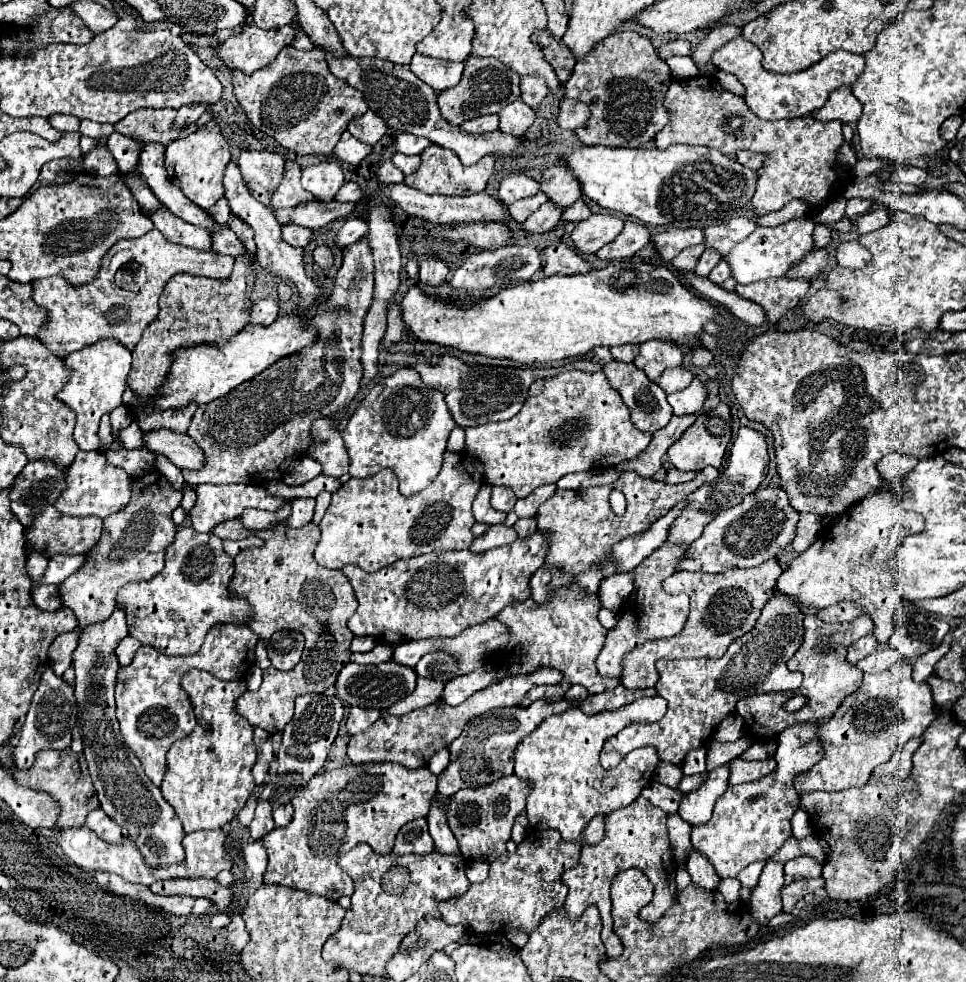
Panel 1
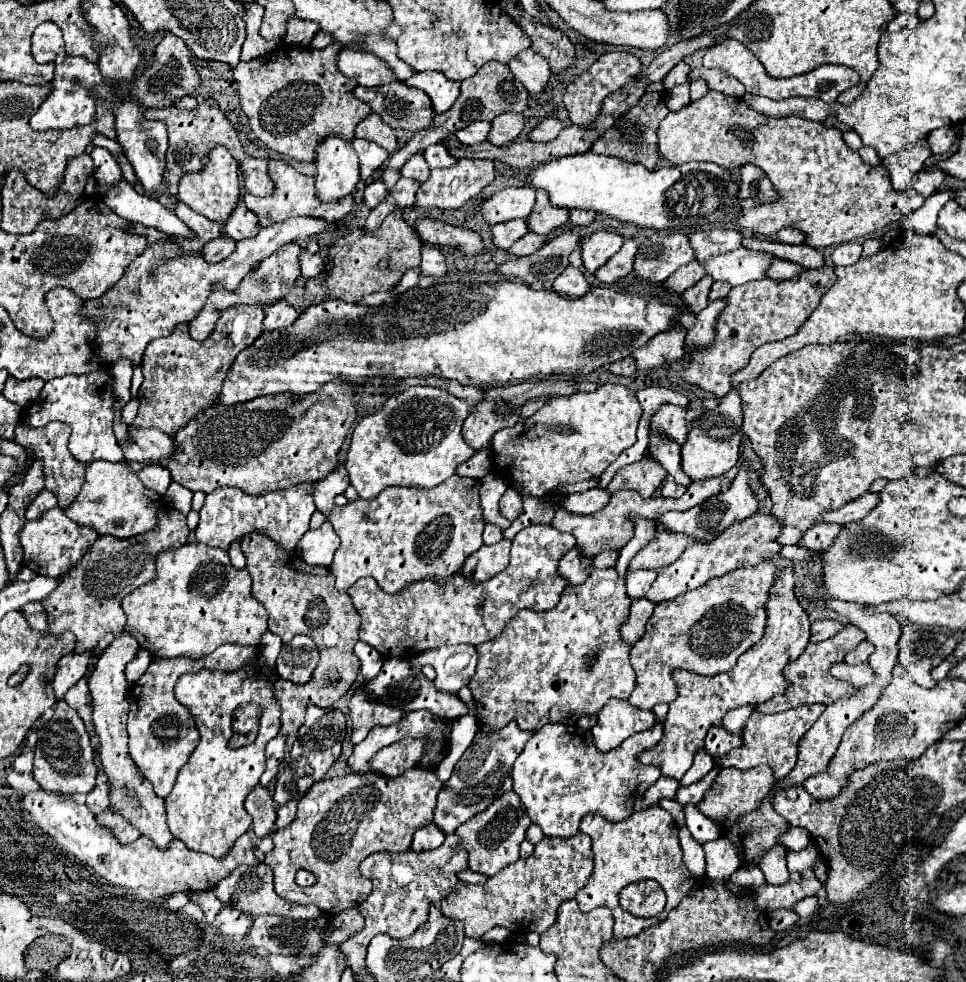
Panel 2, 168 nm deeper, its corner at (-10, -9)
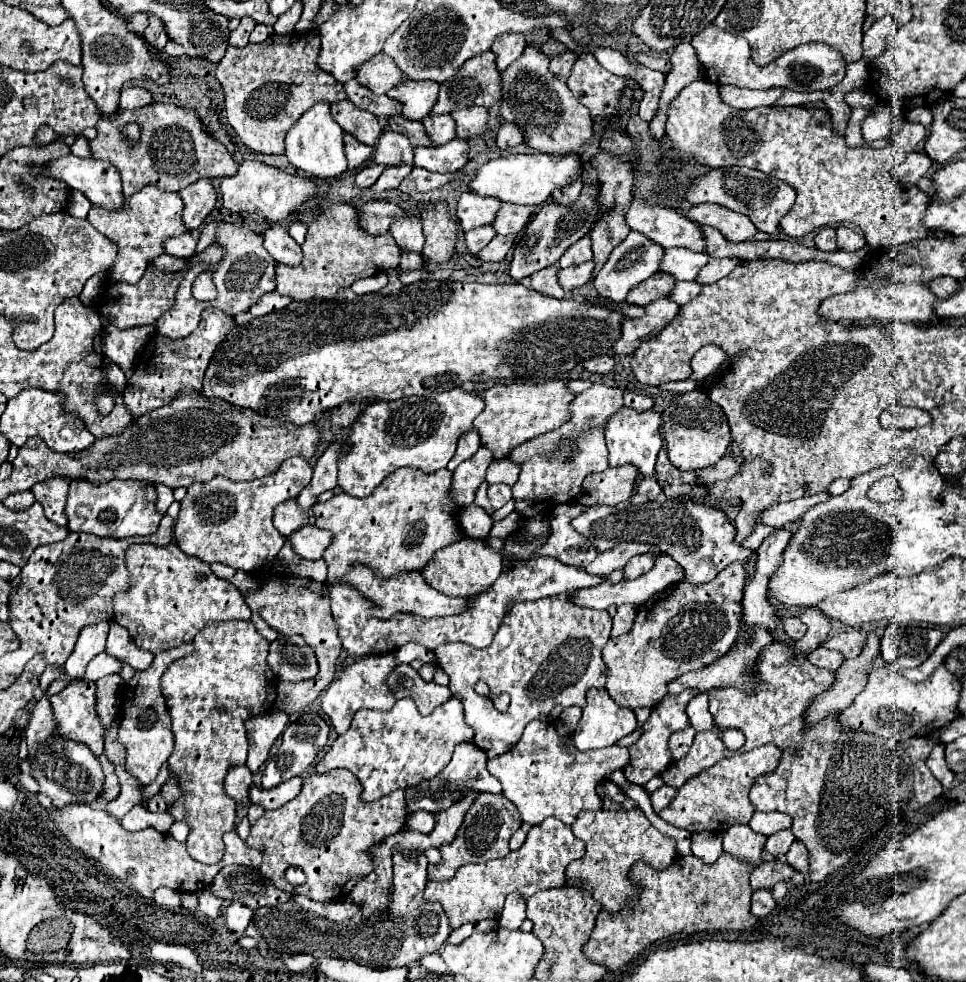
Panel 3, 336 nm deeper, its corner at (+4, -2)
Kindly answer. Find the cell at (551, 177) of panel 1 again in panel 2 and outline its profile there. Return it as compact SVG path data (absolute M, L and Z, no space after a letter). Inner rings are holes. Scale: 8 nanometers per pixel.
M538 189L536 191L536 205L532 213L528 215L528 231L538 233L538 235L550 235L550 231L566 225L570 211L552 207L548 201L546 191Z

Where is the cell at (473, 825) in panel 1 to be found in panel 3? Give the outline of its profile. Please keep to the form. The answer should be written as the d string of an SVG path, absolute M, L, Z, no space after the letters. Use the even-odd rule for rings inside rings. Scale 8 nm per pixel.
M478 794L466 812L454 842L446 844L446 848L440 848L442 864L428 868L428 880L448 880L454 876L454 872L460 866L470 862L486 862L490 858L504 858L510 852L508 840L520 828L520 824L522 820L518 816L518 810L504 794Z

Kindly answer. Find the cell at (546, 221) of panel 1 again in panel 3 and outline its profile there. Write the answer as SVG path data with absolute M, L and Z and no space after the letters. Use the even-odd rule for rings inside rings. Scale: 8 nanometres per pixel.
M494 236L488 246L484 246L478 256L482 256L482 260L488 260L488 262L502 262L508 254L508 250L514 246L516 242L516 236Z

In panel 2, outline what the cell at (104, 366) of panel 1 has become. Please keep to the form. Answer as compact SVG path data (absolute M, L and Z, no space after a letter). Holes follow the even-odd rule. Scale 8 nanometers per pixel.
M94 371L90 375L66 375L60 379L52 379L44 385L38 399L26 409L26 423L28 427L40 427L48 421L62 421L72 427L68 449L74 459L82 463L90 461L112 461L118 463L124 459L122 449L112 431L114 419L114 397L112 397L112 373L110 371Z

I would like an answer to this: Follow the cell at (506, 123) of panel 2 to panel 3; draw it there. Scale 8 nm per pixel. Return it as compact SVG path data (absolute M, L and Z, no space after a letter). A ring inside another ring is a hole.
M484 106L462 108L458 112L452 112L452 116L458 124L458 138L464 138L464 140L484 134L488 124L488 110Z

